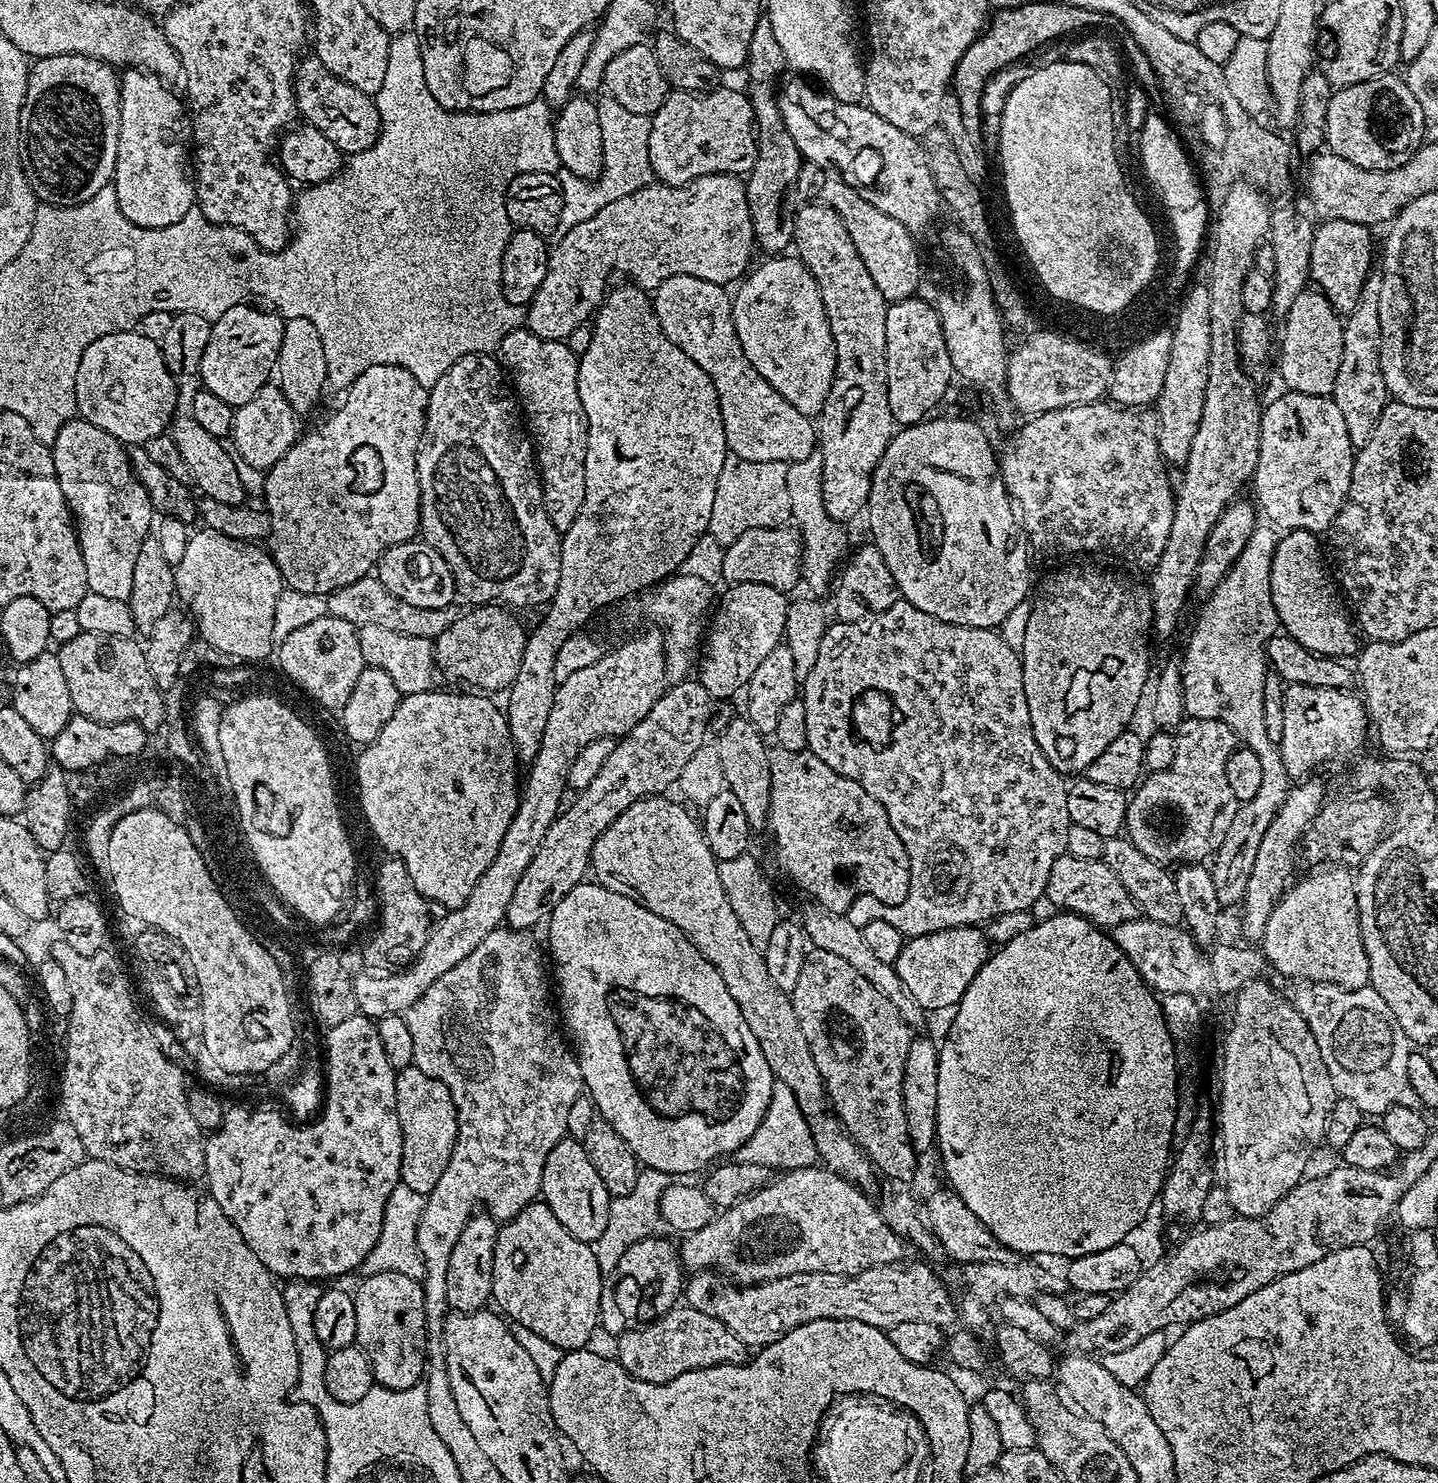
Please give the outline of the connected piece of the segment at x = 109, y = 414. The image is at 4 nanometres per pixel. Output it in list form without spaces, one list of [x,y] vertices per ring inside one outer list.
[[[129,330],[127,332],[115,332],[108,334],[102,338],[95,340],[84,352],[84,360],[80,363],[80,373],[82,375],[82,396],[88,399],[88,408],[92,423],[97,424],[102,430],[106,430],[106,434],[110,434],[115,440],[120,441],[125,446],[142,446],[147,440],[153,440],[159,436],[165,435],[169,431],[170,425],[173,423],[176,412],[176,380],[172,377],[172,372],[168,369],[168,360],[164,357],[161,341],[154,338],[146,338],[146,334],[142,334],[138,330]]]

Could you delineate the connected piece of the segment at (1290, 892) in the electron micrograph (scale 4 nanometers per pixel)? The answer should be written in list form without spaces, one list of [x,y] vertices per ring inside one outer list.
[[[1320,870],[1316,872],[1317,876],[1308,876],[1300,885],[1295,888],[1295,886],[1289,887],[1285,891],[1284,895],[1280,897],[1280,901],[1276,904],[1276,909],[1270,914],[1270,922],[1266,922],[1266,930],[1264,931],[1264,938],[1262,941],[1262,951],[1269,965],[1271,962],[1276,960],[1276,963],[1272,965],[1274,969],[1275,966],[1280,964],[1279,968],[1276,970],[1281,977],[1288,978],[1291,972],[1304,972],[1301,977],[1301,981],[1318,983],[1330,983],[1337,984],[1338,987],[1348,989],[1352,984],[1359,984],[1360,980],[1369,983],[1368,978],[1368,959],[1366,958],[1366,950],[1360,952],[1360,947],[1364,945],[1362,938],[1360,937],[1360,930],[1356,926],[1355,919],[1355,908],[1353,907],[1352,901],[1352,891],[1348,888],[1348,881],[1342,877],[1342,875],[1327,875],[1324,871]]]

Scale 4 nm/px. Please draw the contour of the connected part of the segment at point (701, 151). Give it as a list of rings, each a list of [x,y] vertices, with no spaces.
[[[724,88],[721,92],[717,90],[705,90],[699,94],[695,92],[681,92],[679,90],[669,91],[666,102],[655,113],[654,120],[658,125],[658,132],[664,135],[664,148],[672,159],[676,168],[685,172],[685,177],[695,178],[697,176],[709,176],[726,172],[729,174],[748,174],[757,167],[756,142],[758,136],[754,131],[754,115],[749,97],[742,91],[731,92]]]

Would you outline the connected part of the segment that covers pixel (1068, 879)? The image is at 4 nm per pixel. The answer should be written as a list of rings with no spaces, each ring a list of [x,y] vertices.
[[[1073,854],[1063,857],[1057,867],[1056,875],[1048,884],[1046,893],[1048,902],[1060,907],[1057,909],[1070,911],[1079,916],[1087,916],[1097,927],[1111,928],[1124,922],[1141,917],[1137,901],[1129,893],[1116,872],[1107,863],[1096,859],[1084,859]]]

